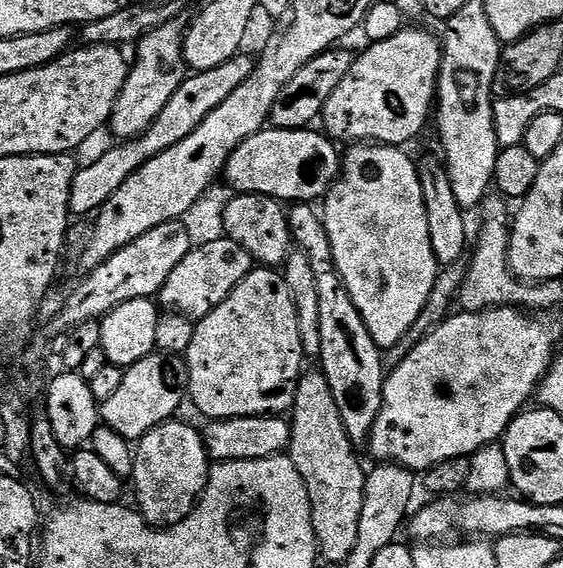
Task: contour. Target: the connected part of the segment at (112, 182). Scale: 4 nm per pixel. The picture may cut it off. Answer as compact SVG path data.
M238 55L222 63L222 67L210 67L210 71L193 72L185 77L178 91L170 95L170 103L162 107L162 115L154 119L154 123L143 135L135 137L132 141L120 141L113 149L106 150L101 157L94 158L89 165L81 164L70 187L68 207L71 216L84 219L87 213L95 214L110 199L110 195L114 195L114 191L118 191L118 187L122 187L122 183L126 183L130 175L134 175L134 171L138 171L150 159L154 159L154 155L170 151L174 143L182 143L182 139L186 139L186 135L196 130L202 119L206 119L206 115L210 115L210 111L218 107L218 103L230 99L230 94L242 87L242 83L246 83L246 79L250 79L250 75L256 70L255 60L251 56L244 56Z

